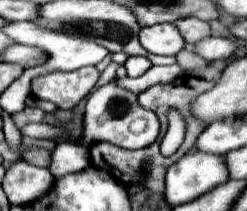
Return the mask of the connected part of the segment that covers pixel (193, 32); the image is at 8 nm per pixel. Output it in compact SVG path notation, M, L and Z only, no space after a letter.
M180 18L174 22L174 26L180 30L182 38L190 44L210 36L210 24L204 20L198 20L198 18Z

